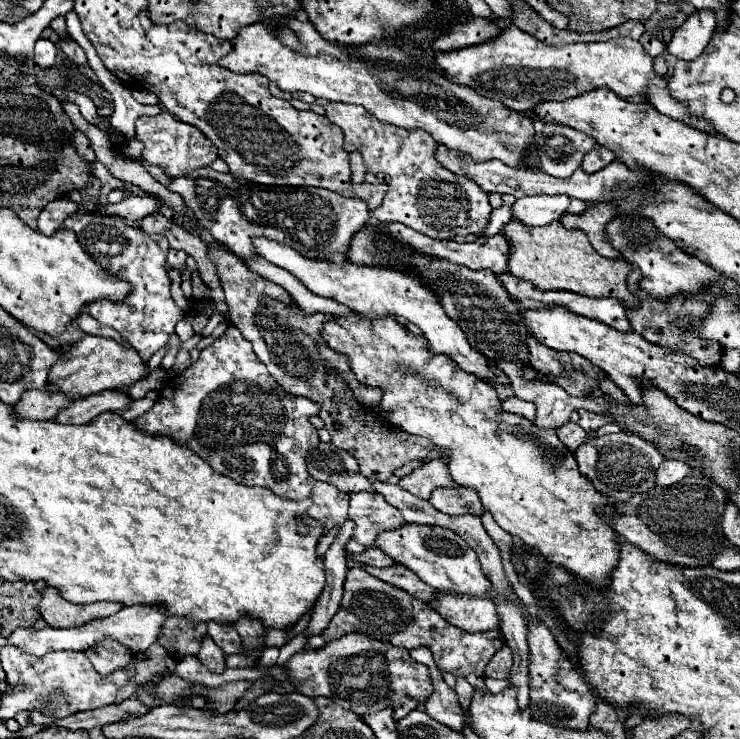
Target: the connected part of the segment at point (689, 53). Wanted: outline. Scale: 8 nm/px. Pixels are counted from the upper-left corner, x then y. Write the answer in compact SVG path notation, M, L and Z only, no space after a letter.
M696 10L686 22L674 30L668 44L668 52L682 60L694 60L700 56L710 42L716 26L716 14L712 10Z

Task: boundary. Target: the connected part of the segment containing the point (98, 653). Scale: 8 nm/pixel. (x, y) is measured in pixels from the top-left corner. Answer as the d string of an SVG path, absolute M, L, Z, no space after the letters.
M102 640L98 648L90 648L90 652L84 654L100 674L110 674L118 668L126 668L132 660L132 652L116 640Z

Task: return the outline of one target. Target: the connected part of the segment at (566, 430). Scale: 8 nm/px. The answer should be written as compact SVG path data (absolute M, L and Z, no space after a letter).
M576 422L562 424L562 428L556 428L556 434L572 452L576 452L576 448L588 440L588 432L580 428Z

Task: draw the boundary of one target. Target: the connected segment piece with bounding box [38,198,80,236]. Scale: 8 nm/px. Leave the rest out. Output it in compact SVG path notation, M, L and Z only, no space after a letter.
M58 198L50 204L46 204L46 208L42 208L40 216L38 216L38 230L46 236L54 234L58 228L62 228L62 222L74 214L80 206L68 198Z

